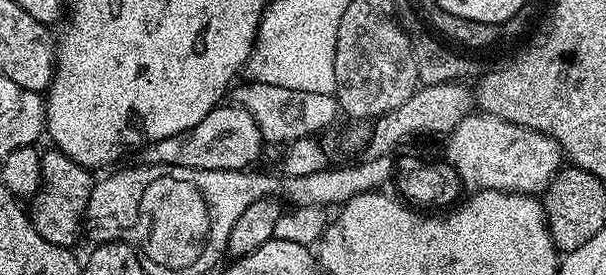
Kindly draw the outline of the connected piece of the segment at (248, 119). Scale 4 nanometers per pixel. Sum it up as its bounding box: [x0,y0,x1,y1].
[140,106,264,172]

